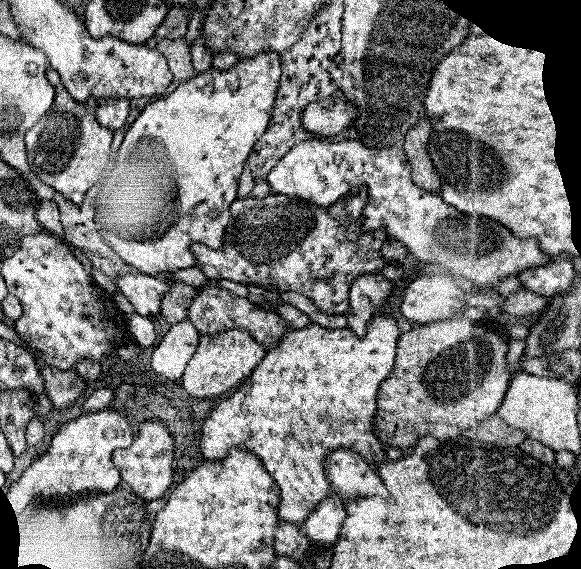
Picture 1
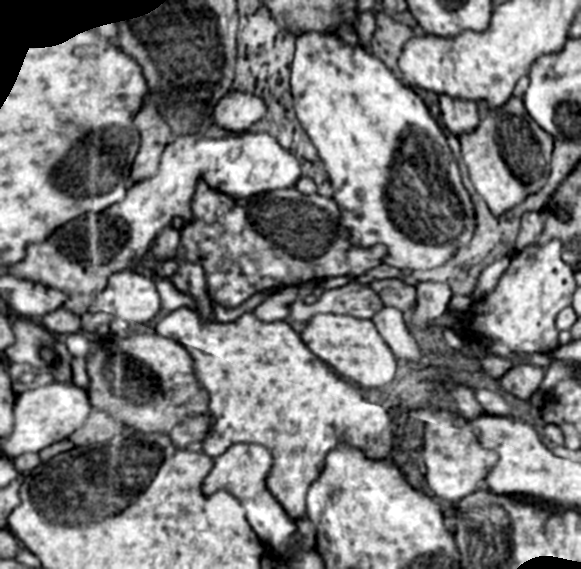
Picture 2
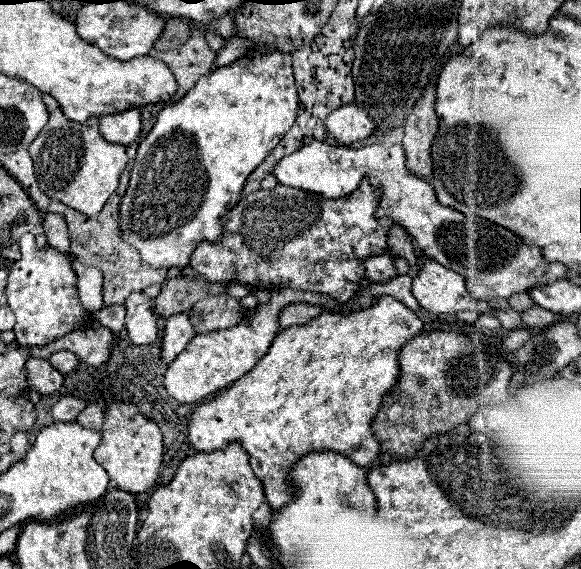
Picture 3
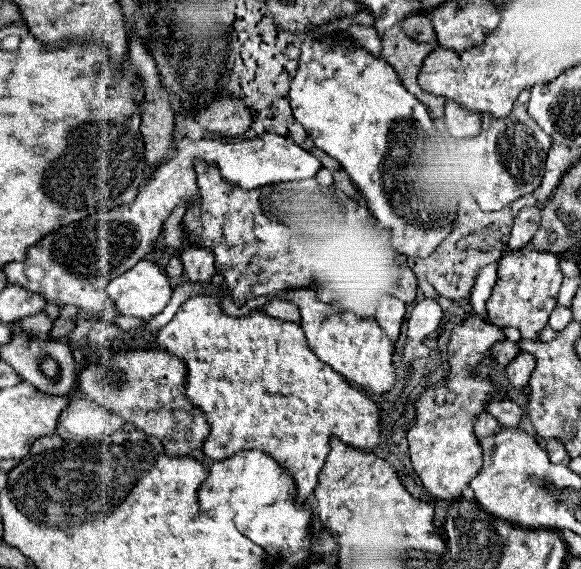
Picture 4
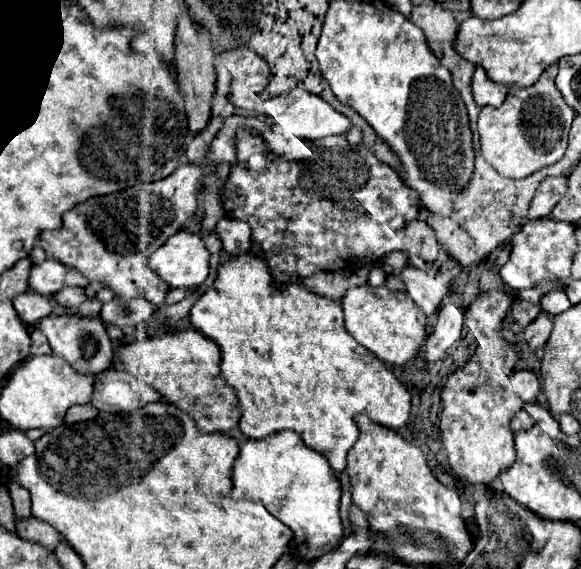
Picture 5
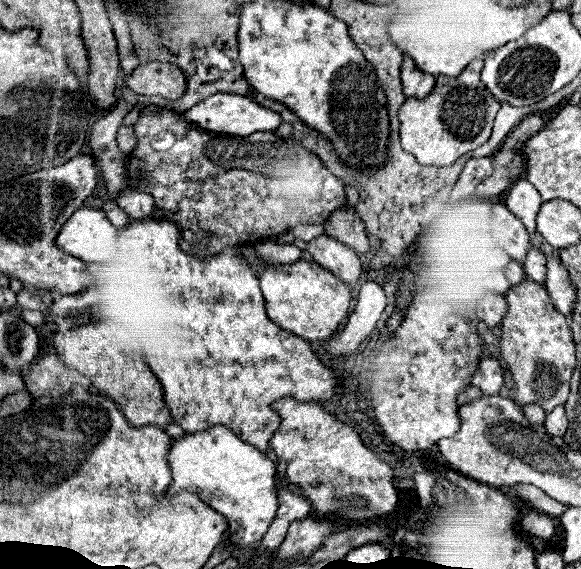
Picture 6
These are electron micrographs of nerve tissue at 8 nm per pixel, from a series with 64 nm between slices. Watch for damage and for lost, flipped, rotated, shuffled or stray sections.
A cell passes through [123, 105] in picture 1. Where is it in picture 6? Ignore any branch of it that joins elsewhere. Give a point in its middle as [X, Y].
[420, 85]

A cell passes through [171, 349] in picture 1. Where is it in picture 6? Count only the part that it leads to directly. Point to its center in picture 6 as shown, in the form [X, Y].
[342, 261]

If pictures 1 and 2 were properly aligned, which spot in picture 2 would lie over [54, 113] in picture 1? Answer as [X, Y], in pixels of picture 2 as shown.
[525, 117]

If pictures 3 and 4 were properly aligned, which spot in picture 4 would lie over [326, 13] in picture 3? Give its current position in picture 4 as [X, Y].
[265, 4]

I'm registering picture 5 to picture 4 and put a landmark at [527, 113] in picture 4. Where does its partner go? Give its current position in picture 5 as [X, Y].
[555, 83]

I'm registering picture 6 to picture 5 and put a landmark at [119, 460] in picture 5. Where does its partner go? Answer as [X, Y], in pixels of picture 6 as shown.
[54, 457]

